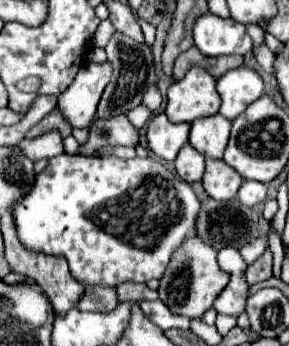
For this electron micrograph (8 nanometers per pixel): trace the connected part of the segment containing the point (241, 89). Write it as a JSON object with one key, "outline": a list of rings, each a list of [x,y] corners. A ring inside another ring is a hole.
{"outline":[[[247,66],[227,72],[217,80],[217,92],[221,96],[219,114],[227,120],[235,120],[249,104],[253,104],[263,94],[263,82]]]}

